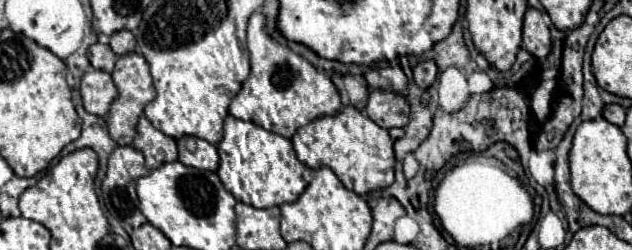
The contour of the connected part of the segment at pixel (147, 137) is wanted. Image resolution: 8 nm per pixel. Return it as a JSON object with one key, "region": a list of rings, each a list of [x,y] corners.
{"region":[[[139,117],[137,135],[133,139],[133,147],[137,147],[145,155],[147,169],[157,169],[163,163],[177,161],[177,145],[173,137],[163,135],[159,129],[155,129],[147,117]]]}

